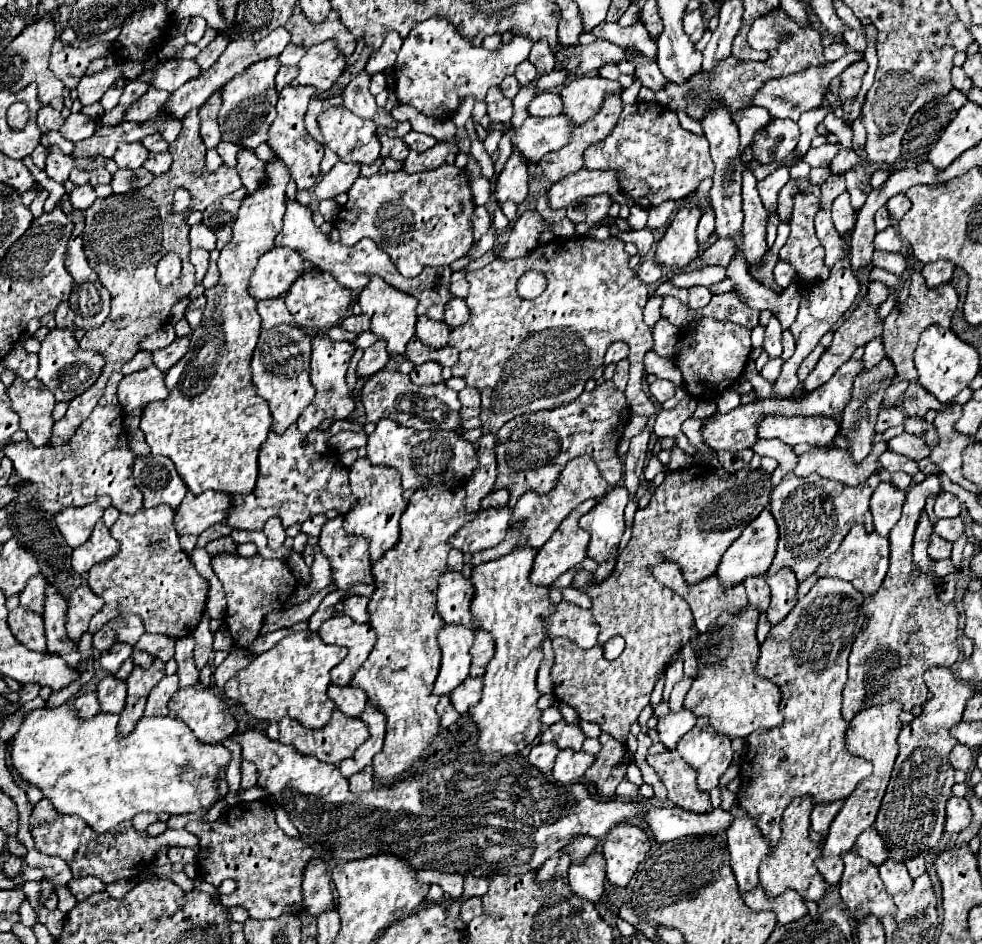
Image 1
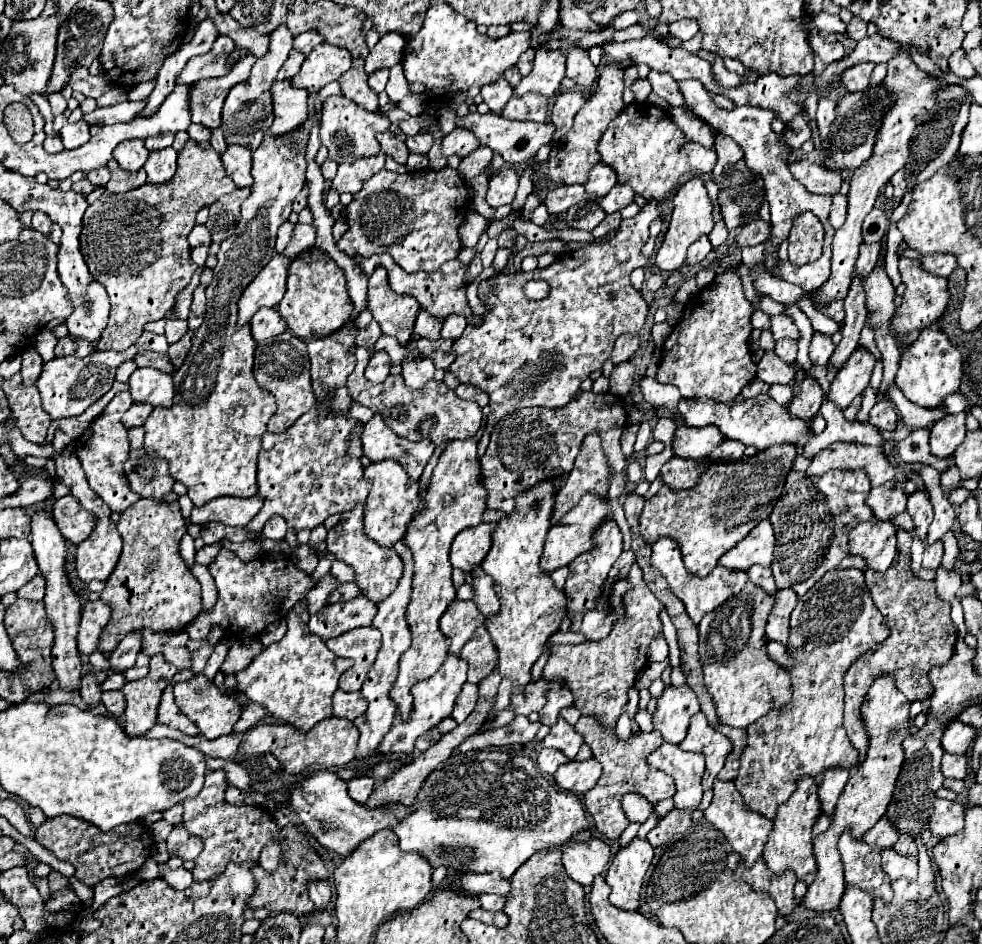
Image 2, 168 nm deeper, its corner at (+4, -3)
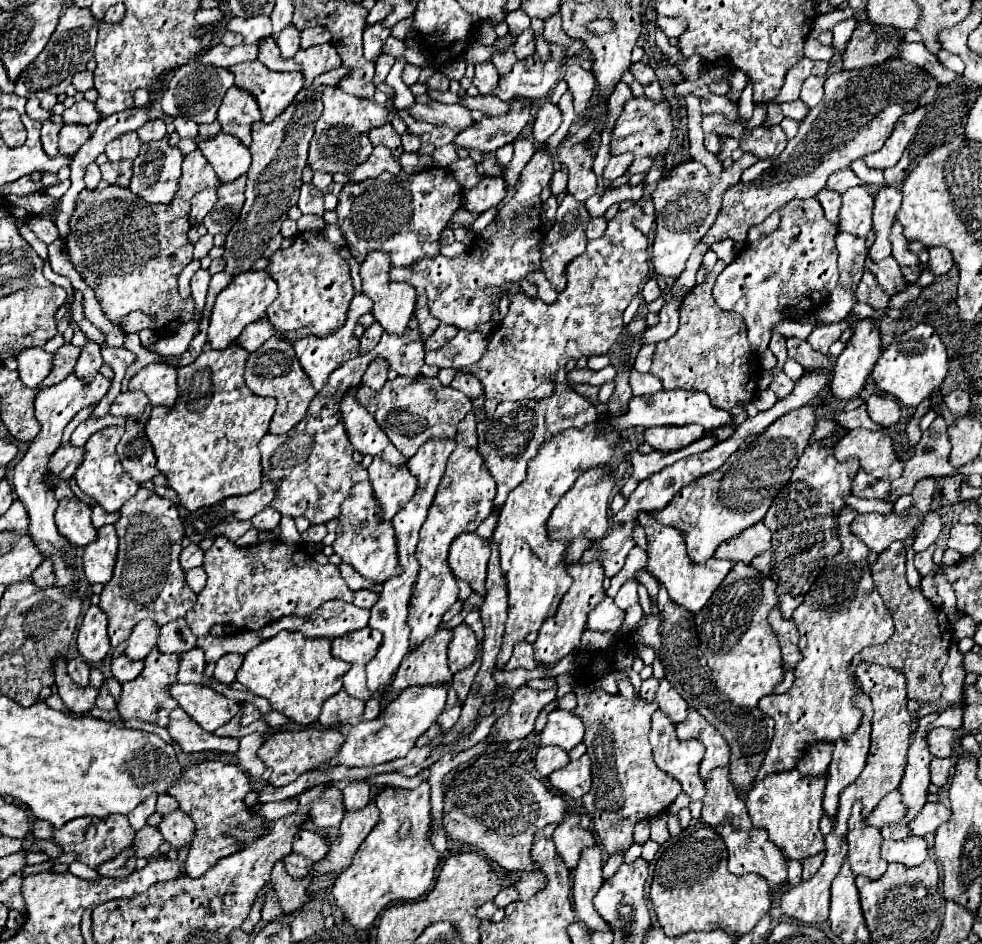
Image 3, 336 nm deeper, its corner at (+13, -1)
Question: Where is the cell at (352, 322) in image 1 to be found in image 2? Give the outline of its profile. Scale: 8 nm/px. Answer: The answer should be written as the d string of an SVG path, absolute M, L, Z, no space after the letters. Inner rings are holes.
M370 322L368 328L358 330L356 344L358 344L358 346L368 346L368 348L372 348L380 336L382 336L382 330L378 328L378 322Z

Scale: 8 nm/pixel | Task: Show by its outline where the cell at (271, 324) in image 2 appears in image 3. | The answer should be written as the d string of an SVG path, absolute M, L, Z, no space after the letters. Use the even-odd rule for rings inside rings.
M259 318L251 324L245 326L245 330L241 332L237 344L241 344L247 352L257 350L265 340L269 340L275 334L275 328L271 326L271 322L267 318Z

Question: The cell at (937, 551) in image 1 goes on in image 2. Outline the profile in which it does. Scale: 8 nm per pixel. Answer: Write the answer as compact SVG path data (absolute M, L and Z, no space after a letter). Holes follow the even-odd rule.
M936 542L936 544L932 544L932 546L926 546L924 560L922 560L922 566L924 566L924 568L930 568L930 570L936 570L936 568L940 566L942 554L944 554L942 542Z

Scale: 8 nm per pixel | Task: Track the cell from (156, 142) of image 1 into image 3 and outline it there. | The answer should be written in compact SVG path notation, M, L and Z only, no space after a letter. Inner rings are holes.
M151 120L151 122L147 122L143 128L139 128L137 130L137 134L139 134L139 140L141 142L151 142L151 140L161 140L161 138L165 138L165 122L163 120Z

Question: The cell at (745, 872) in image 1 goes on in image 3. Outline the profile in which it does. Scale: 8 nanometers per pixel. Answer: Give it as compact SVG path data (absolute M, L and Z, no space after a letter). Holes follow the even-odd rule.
M715 768L705 780L707 794L703 798L701 820L711 828L731 824L735 830L749 832L753 826L749 822L747 806L737 798L733 784L729 782L729 768Z

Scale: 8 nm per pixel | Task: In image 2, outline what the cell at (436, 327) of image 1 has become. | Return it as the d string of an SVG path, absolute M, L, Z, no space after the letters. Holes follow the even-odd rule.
M420 310L416 326L414 326L414 334L416 336L438 340L440 338L440 328L442 328L442 320L440 318L434 318L430 312Z

